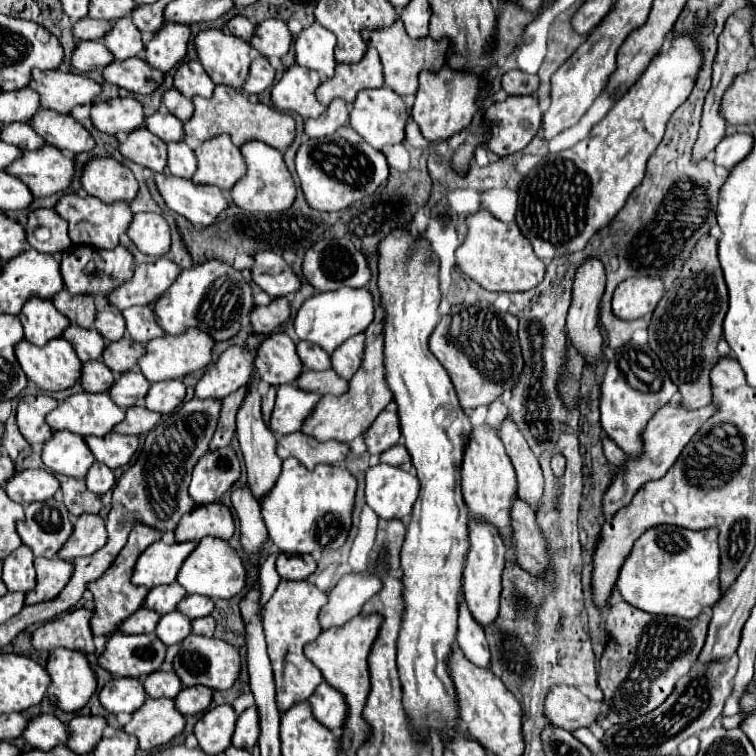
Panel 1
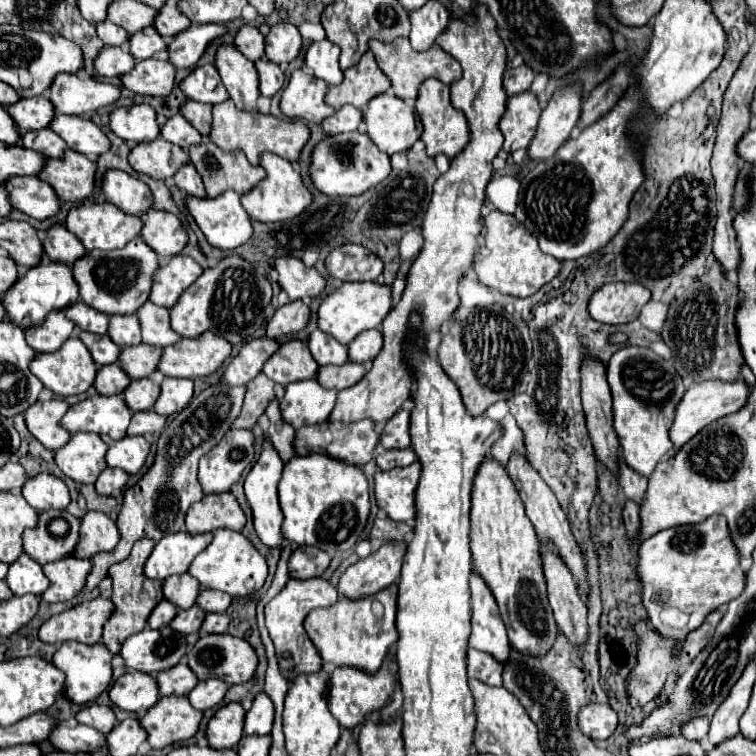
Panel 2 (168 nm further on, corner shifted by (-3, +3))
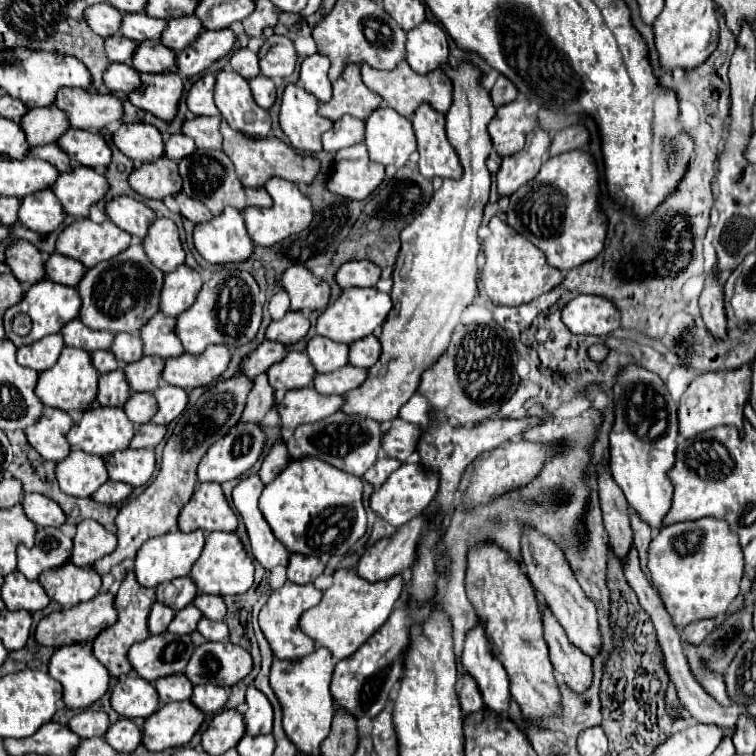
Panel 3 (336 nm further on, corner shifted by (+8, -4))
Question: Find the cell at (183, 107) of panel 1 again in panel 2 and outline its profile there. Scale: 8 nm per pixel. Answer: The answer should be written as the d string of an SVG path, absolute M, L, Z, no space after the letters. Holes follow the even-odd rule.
M187 101L181 107L181 113L193 127L197 127L201 135L209 137L211 135L211 109L213 105L201 105L197 101Z

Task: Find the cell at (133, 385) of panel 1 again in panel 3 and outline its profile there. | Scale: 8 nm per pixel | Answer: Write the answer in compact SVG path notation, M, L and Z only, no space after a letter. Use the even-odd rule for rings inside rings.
M132 392L128 402L124 404L124 412L134 424L150 422L150 418L156 414L156 398L152 392Z

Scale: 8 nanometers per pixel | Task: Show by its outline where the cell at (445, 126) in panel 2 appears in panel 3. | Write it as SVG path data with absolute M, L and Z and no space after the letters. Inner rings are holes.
M426 102L420 104L412 116L412 124L418 138L418 168L424 178L460 178L462 168L458 154L446 138L444 114L432 110Z

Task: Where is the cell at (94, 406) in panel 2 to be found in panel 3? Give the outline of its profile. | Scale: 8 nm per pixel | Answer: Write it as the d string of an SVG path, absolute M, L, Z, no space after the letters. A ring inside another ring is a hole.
M108 406L88 408L66 434L72 448L98 456L128 448L132 436L134 424L126 418L124 410Z

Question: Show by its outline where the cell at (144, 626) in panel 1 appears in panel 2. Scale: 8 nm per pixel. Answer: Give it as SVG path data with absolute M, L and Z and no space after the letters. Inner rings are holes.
M163 599L155 609L153 609L153 613L151 613L151 617L149 617L149 627L151 629L161 629L161 627L167 627L169 623L171 623L171 619L175 617L175 613L177 613L177 607L171 603L171 601L167 601L167 599Z

